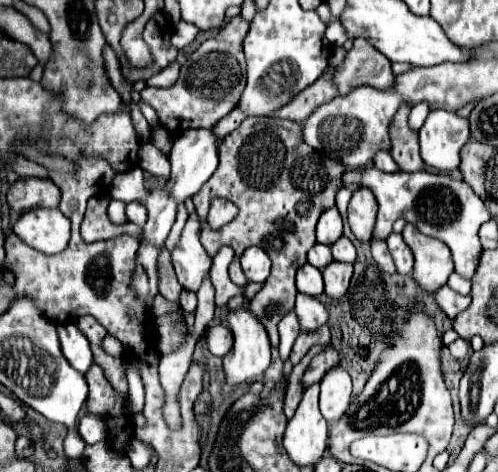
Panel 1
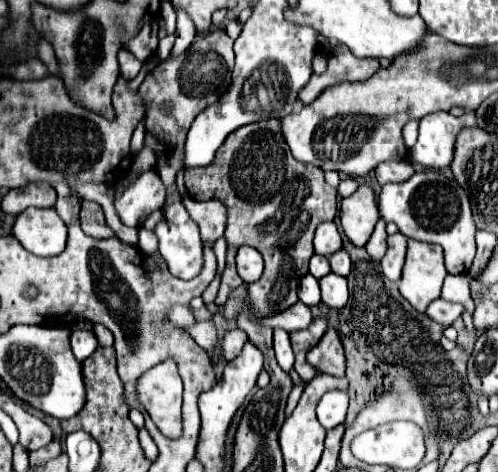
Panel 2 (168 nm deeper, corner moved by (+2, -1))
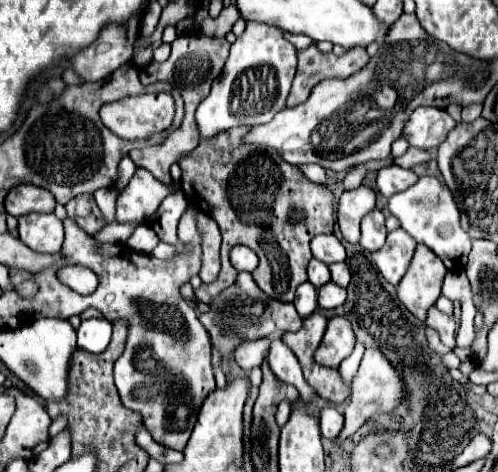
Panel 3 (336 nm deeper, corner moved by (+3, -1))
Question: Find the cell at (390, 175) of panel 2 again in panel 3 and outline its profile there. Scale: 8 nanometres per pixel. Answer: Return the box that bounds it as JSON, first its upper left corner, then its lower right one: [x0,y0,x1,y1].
[377,165,419,197]

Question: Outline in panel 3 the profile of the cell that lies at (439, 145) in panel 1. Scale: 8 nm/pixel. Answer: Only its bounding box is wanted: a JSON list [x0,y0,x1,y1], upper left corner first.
[403,107,457,151]

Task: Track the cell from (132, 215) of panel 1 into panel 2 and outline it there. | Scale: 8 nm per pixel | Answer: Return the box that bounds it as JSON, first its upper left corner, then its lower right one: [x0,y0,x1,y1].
[138,229,158,255]

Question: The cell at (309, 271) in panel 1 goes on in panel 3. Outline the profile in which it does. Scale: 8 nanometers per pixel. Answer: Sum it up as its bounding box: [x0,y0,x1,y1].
[293,281,317,317]

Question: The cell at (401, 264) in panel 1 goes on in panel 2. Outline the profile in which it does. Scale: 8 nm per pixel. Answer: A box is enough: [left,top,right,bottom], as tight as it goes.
[382,233,408,281]

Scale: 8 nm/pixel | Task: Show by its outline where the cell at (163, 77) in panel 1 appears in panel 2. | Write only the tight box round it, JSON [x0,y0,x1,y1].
[172,9,198,55]

